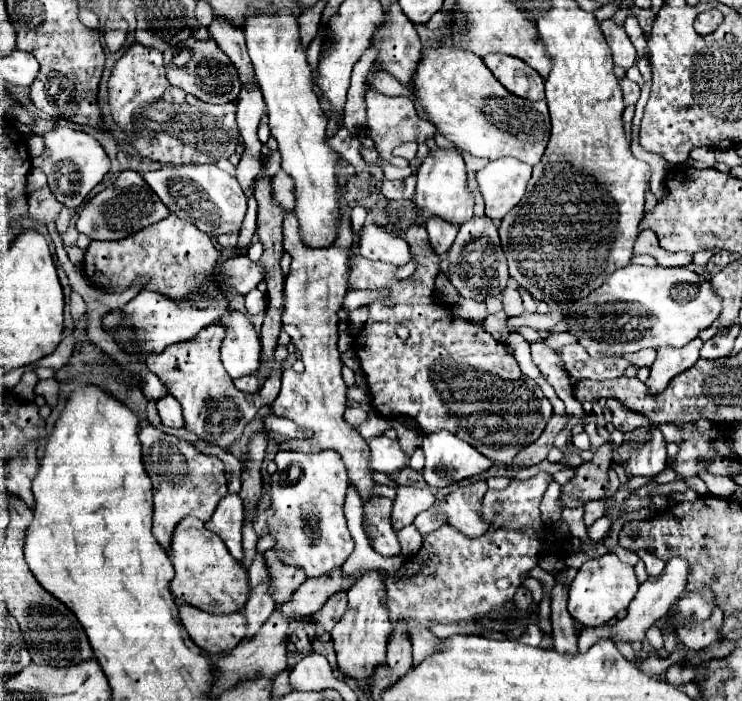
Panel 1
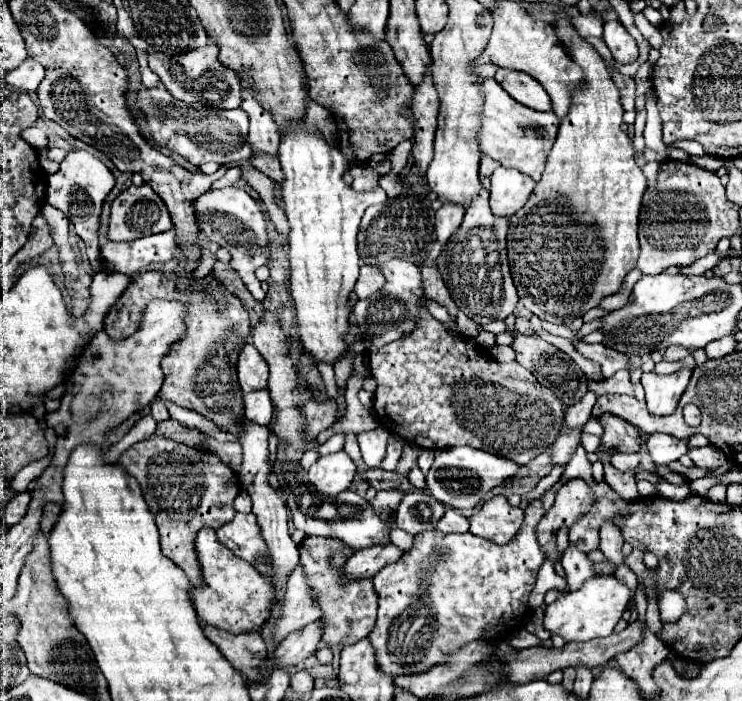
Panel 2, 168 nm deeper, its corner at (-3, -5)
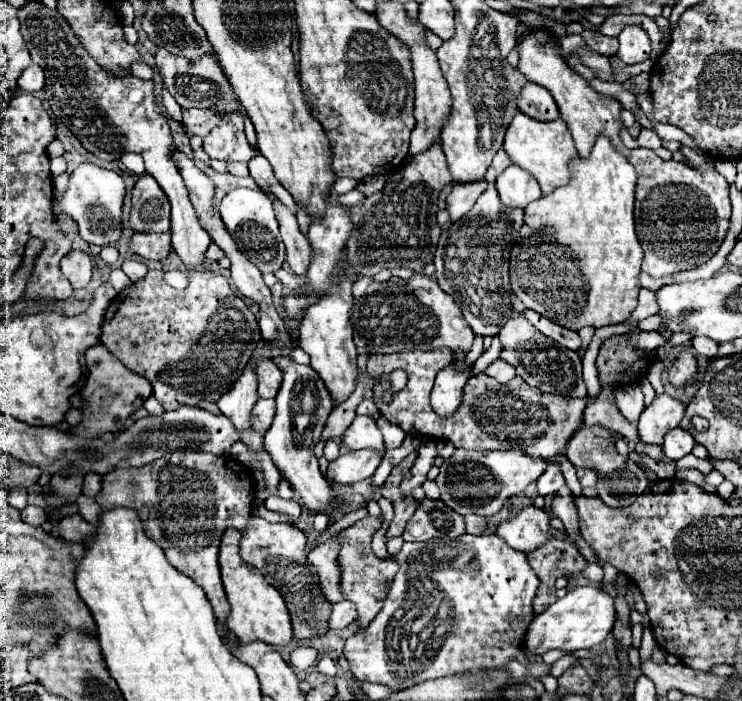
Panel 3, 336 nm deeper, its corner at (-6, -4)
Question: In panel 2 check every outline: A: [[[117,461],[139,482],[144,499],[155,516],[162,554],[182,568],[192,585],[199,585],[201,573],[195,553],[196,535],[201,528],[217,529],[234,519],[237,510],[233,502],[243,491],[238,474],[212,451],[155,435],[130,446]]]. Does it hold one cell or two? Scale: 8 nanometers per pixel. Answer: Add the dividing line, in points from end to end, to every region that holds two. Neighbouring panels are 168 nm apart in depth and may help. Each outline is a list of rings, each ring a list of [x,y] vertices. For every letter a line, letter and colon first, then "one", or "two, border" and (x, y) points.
A: one

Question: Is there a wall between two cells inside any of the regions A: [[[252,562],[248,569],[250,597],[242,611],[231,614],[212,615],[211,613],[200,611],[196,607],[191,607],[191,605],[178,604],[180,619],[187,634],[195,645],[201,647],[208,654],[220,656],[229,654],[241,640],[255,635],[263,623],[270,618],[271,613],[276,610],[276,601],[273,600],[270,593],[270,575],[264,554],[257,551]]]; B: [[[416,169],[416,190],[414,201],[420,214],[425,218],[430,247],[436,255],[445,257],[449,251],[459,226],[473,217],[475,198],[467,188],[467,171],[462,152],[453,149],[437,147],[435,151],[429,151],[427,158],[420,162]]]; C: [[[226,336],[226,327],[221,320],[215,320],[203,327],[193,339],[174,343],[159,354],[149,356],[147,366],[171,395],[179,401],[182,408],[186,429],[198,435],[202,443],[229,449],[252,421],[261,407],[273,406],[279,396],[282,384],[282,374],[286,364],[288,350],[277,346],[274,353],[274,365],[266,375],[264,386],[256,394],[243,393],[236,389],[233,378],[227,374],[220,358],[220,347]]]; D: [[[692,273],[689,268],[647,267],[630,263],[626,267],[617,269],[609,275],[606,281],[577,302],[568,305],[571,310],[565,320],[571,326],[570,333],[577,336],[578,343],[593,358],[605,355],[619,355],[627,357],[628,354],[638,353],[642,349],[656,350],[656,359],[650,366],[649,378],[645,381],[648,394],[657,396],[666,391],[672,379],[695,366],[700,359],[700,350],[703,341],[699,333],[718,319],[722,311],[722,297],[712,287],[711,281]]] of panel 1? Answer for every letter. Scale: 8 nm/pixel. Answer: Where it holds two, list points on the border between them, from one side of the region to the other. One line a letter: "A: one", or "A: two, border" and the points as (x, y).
A: two, border (239, 612), (246, 619), (246, 637)
B: two, border (425, 219), (432, 215), (441, 216), (458, 226)
C: one
D: two, border (697, 338), (693, 338), (683, 346), (661, 346), (656, 350)

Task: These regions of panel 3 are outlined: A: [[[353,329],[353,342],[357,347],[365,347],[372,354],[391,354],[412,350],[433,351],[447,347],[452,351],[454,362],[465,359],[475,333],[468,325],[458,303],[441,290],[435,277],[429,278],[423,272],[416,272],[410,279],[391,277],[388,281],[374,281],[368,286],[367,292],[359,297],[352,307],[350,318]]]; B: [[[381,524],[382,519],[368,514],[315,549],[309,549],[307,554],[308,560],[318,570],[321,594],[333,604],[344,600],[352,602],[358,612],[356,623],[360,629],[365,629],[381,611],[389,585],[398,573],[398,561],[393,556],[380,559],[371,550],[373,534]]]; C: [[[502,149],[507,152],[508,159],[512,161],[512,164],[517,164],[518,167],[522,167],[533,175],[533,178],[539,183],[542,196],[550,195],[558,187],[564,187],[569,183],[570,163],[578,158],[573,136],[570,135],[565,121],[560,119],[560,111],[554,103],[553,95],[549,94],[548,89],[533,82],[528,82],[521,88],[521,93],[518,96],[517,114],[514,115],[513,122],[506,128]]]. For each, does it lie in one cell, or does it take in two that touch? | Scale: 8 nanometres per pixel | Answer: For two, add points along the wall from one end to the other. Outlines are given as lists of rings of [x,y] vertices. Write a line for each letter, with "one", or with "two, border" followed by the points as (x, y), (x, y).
A: one
B: two, border (338, 534), (340, 544), (337, 565), (340, 568), (340, 591), (345, 599)
C: two, border (517, 110), (540, 120), (559, 119)

